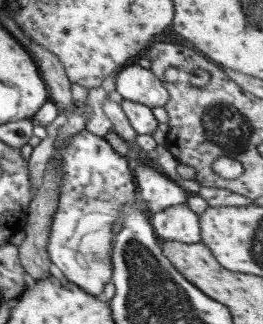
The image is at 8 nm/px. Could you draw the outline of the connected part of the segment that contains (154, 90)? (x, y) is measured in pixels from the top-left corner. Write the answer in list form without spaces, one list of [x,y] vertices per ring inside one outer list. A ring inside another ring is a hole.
[[[138,65],[125,66],[114,76],[115,91],[121,99],[143,104],[152,109],[163,107],[169,94],[149,69]]]

